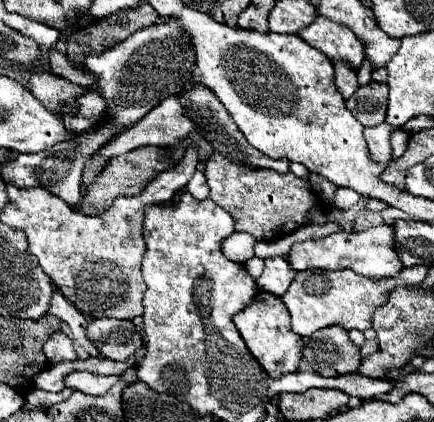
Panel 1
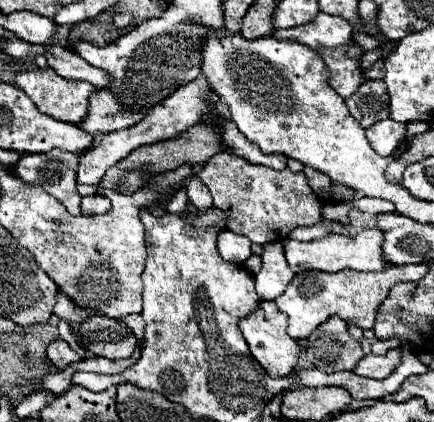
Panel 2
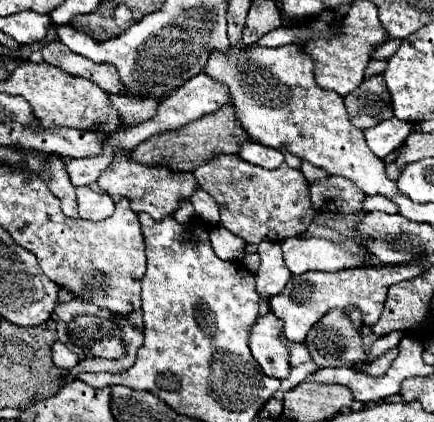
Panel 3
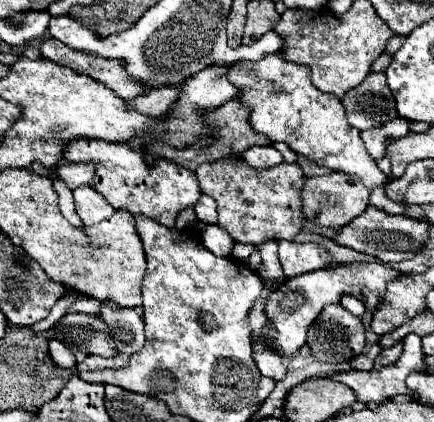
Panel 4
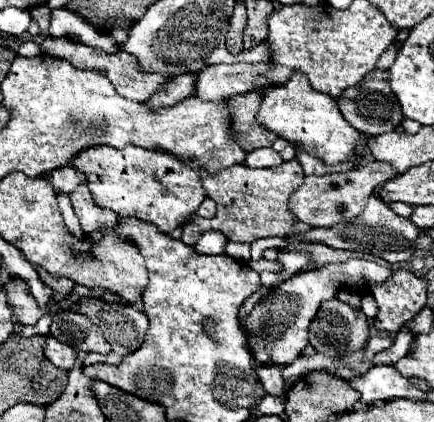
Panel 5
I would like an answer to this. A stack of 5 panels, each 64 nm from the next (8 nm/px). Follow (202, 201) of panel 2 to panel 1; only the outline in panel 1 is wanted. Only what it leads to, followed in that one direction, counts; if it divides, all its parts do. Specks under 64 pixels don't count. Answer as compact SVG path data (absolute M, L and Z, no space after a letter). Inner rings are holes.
M200 170L192 176L192 180L188 182L186 190L188 190L196 200L206 200L206 198L208 198L210 188L208 188L208 184L206 184L206 180L204 180L204 174L202 174Z

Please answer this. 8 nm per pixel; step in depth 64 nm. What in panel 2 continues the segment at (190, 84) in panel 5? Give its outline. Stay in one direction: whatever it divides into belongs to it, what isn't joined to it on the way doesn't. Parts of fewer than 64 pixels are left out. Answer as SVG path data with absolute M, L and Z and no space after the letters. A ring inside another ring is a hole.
M98 90L96 96L92 96L92 112L88 112L88 120L84 120L82 128L92 134L130 128L138 124L144 114L144 110L130 110L120 104L112 92Z

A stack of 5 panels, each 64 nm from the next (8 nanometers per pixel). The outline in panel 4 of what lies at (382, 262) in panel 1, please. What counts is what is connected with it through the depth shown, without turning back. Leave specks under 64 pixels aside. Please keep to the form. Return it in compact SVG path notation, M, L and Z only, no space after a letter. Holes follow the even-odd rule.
M288 240L278 242L278 258L282 264L282 272L286 278L294 278L304 272L320 270L324 266L332 266L330 254L322 250L318 244L294 244Z

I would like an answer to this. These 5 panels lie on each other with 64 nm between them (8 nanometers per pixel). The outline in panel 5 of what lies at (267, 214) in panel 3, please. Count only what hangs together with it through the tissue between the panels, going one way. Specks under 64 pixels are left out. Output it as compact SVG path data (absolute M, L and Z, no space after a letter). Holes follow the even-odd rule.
M292 158L290 162L282 162L276 168L262 168L262 170L254 170L244 164L224 168L212 176L206 170L200 170L200 178L206 194L218 204L218 212L212 220L190 220L182 228L180 240L184 244L194 246L198 238L208 230L222 232L232 242L246 242L246 244L258 238L294 234L292 226L296 218L292 218L288 210L278 210L278 206L286 206L288 196L304 182L304 172L296 158Z

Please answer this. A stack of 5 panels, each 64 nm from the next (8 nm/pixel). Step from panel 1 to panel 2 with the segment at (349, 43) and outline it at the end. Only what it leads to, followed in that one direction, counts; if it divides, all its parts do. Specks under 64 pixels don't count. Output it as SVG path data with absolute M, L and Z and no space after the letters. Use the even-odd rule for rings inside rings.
M319 12L306 26L272 32L272 38L296 40L310 48L318 48L318 46L334 48L340 44L348 44L352 40L352 26L341 17Z

